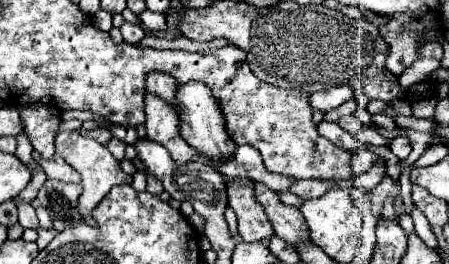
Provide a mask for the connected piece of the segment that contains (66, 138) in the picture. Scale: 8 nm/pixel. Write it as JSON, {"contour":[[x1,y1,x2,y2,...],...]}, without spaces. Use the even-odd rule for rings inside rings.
{"contour":[[61,132,55,138,55,152,67,162,71,164,79,174,81,174,81,186,83,186,83,194,77,200,77,210,83,218,85,224,95,224,91,218,91,210,103,200,105,194,109,194,109,190,117,184,131,184,131,176,125,174,119,166,119,160,113,158,113,154,107,150,107,146,99,144,97,140,83,136,81,132]]}

